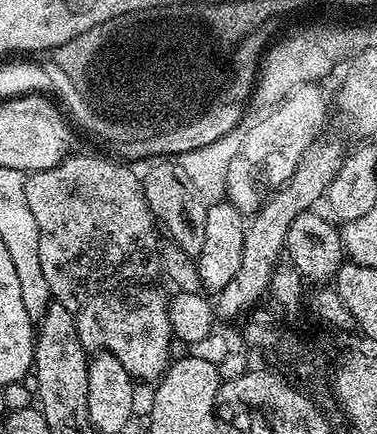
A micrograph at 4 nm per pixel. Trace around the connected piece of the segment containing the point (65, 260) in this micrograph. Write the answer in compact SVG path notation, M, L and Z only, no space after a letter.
M69 155L58 166L31 173L25 179L26 204L38 224L42 274L49 282L53 301L70 310L85 349L109 352L137 381L156 382L168 369L168 351L174 345L168 317L170 300L164 297L158 279L158 225L144 197L141 177L136 177L127 163L95 155Z

